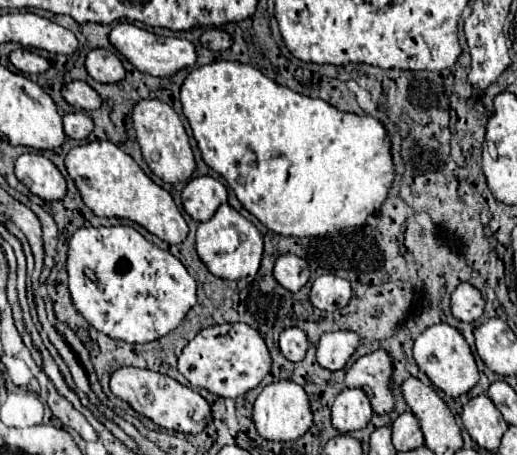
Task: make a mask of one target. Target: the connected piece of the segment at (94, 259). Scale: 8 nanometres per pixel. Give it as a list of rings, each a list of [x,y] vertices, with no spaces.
[[[129,225],[79,229],[69,241],[67,273],[69,273],[67,289],[71,295],[71,303],[85,317],[85,321],[99,333],[105,333],[111,339],[127,343],[149,343],[165,337],[183,321],[187,311],[197,303],[195,295],[197,283],[187,273],[183,263],[171,253],[147,241],[139,231],[135,231]]]

